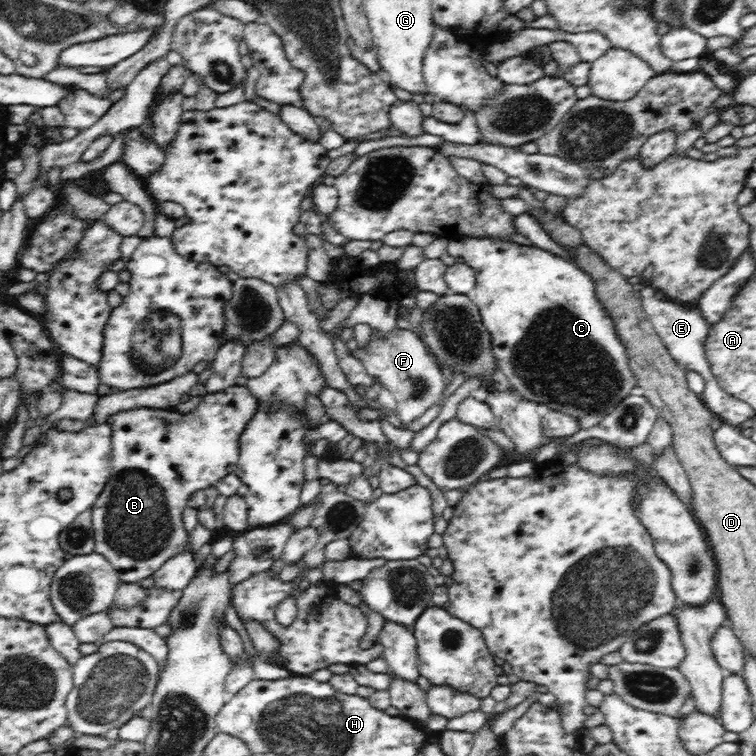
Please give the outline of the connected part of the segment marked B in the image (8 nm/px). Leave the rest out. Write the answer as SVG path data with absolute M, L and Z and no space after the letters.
M232 385L228 388L224 388L222 392L214 392L212 394L206 394L200 404L193 409L190 413L180 413L173 409L162 408L135 408L129 411L120 411L110 415L107 418L107 423L111 425L111 449L112 449L112 473L104 486L104 490L100 492L100 496L92 506L92 528L94 528L94 552L100 553L105 556L110 564L115 568L118 573L119 580L124 583L139 583L140 580L153 576L153 574L175 554L183 551L184 547L188 546L188 531L184 528L182 513L187 507L189 496L196 492L196 490L202 490L209 486L215 486L220 479L224 476L234 474L237 470L238 456L240 456L240 436L246 428L246 424L252 420L254 412L258 402L255 400L255 396L248 390L248 387L242 385Z

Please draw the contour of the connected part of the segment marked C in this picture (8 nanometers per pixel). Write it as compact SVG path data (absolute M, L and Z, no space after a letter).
M465 237L448 243L447 254L462 258L475 273L475 287L469 292L478 307L482 323L490 332L496 367L508 378L511 388L522 397L574 417L587 429L612 412L637 384L629 367L625 346L614 332L614 320L607 315L595 293L592 277L549 251L519 246L509 240Z

